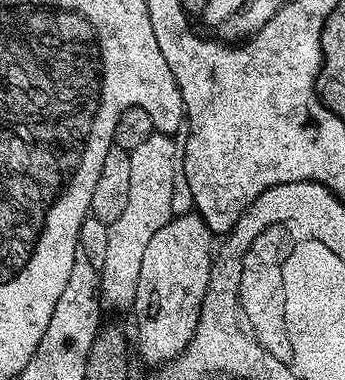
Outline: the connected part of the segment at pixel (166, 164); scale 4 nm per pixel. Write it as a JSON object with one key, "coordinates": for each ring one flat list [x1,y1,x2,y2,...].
{"coordinates":[[153,133,149,137,149,141,143,142,142,145,137,145,137,149,133,149,129,152,131,160,129,161,129,205,125,205,125,213,121,213,121,217,117,217,117,221,113,221,107,228,109,233,109,245,105,252,105,265,101,268,101,278,99,281,99,289,101,292,101,299,104,304,107,303,111,307,127,307,130,308,135,302,135,294,138,291,139,278,141,277,142,262,145,258,145,249,149,249,149,241,153,241,153,233,157,233,166,223,169,223,173,219,173,181,175,176,180,174,181,171,181,151,177,146,175,148,176,140,169,135,160,135]]}

